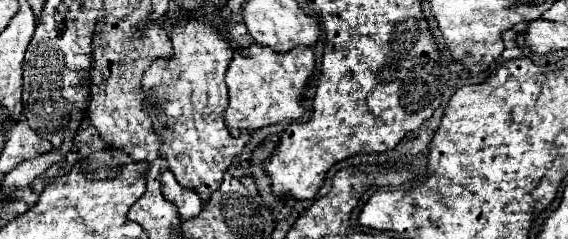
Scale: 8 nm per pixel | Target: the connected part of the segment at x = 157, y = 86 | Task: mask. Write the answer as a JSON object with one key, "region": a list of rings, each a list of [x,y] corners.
{"region":[[[200,20],[180,22],[172,30],[170,40],[174,46],[174,54],[168,60],[156,60],[156,64],[148,68],[144,78],[144,92],[156,96],[156,106],[160,108],[160,114],[166,124],[162,128],[160,156],[168,162],[170,172],[176,176],[176,180],[182,186],[194,188],[202,200],[208,200],[210,194],[218,190],[224,170],[228,170],[228,166],[234,162],[234,156],[240,154],[248,142],[248,138],[230,136],[224,124],[224,110],[228,106],[228,88],[224,84],[224,72],[234,54],[232,54],[232,46],[224,42],[224,34],[220,30],[214,30],[212,26],[202,24]]]}

